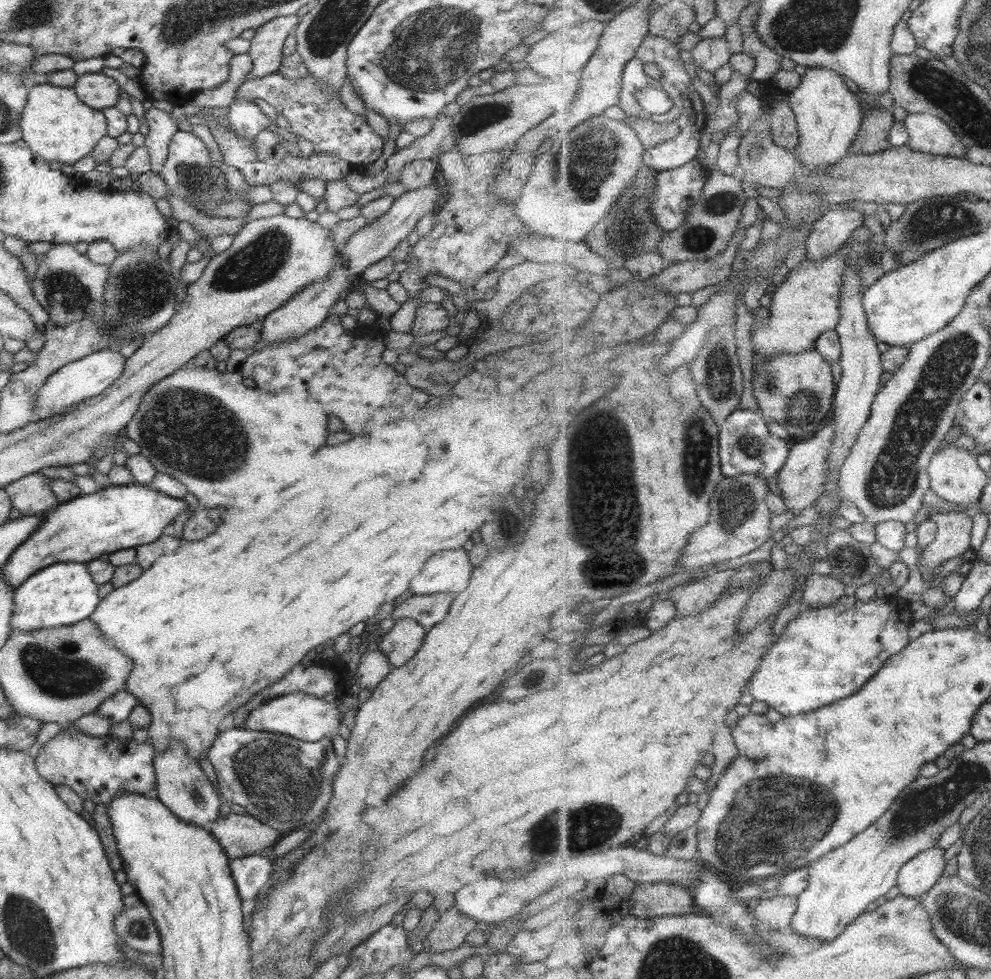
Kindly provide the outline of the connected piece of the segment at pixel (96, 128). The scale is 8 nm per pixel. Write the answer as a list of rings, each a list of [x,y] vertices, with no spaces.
[[[49,83],[30,85],[19,126],[20,139],[34,155],[47,162],[57,160],[71,165],[89,154],[97,141],[106,135],[106,118],[101,111],[83,104],[73,90]]]

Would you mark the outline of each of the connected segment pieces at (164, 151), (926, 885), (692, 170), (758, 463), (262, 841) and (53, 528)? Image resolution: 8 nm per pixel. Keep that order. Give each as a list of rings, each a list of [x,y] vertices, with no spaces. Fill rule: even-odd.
[[[147,105],[145,113],[145,124],[147,133],[144,134],[144,145],[148,148],[149,160],[155,174],[164,163],[168,155],[168,146],[174,132],[177,132],[177,125],[169,113],[155,109]]]
[[[939,846],[922,852],[901,867],[896,886],[900,895],[922,899],[933,888],[945,872],[945,849]]]
[[[697,158],[679,168],[658,173],[656,176],[656,195],[652,198],[650,211],[663,230],[675,231],[684,224],[686,218],[688,218],[690,208],[704,194],[709,173],[710,171]]]
[[[738,408],[720,426],[721,470],[725,477],[755,474],[763,478],[777,477],[790,455],[789,438],[773,436],[767,428],[766,416],[759,411]]]
[[[229,812],[208,826],[210,834],[228,859],[267,854],[284,836],[284,832],[261,824],[254,816]]]
[[[107,485],[91,494],[80,494],[45,512],[38,529],[10,553],[7,563],[1,567],[2,577],[14,589],[34,572],[51,564],[87,564],[101,554],[109,555],[155,542],[162,535],[163,528],[186,510],[187,504],[182,499],[167,496],[146,485]]]

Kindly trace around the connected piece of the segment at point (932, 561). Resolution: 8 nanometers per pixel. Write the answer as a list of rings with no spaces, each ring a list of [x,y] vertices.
[[[935,513],[931,518],[938,526],[937,538],[923,548],[922,559],[917,563],[924,577],[937,572],[939,567],[957,562],[971,546],[973,520],[961,513]]]

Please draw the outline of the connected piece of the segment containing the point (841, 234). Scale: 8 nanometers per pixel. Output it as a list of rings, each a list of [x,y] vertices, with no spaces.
[[[849,205],[833,206],[815,223],[805,242],[807,258],[821,260],[849,242],[852,234],[865,222],[861,210]]]

